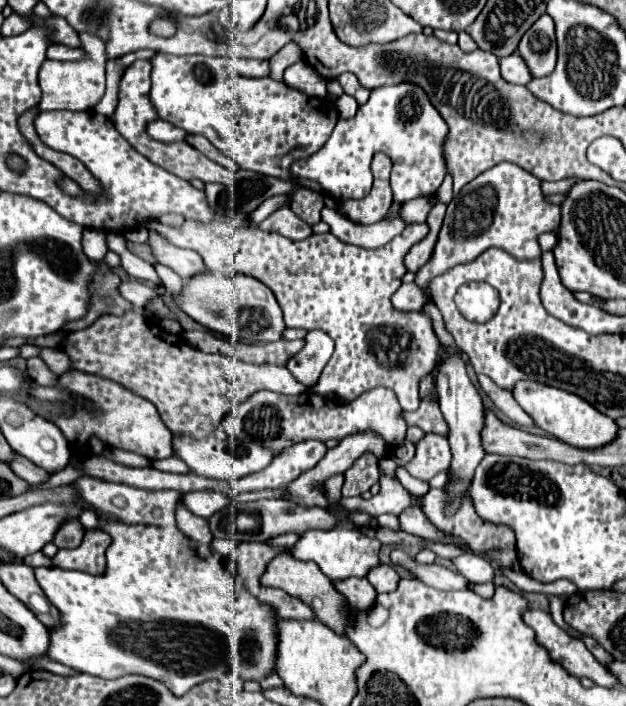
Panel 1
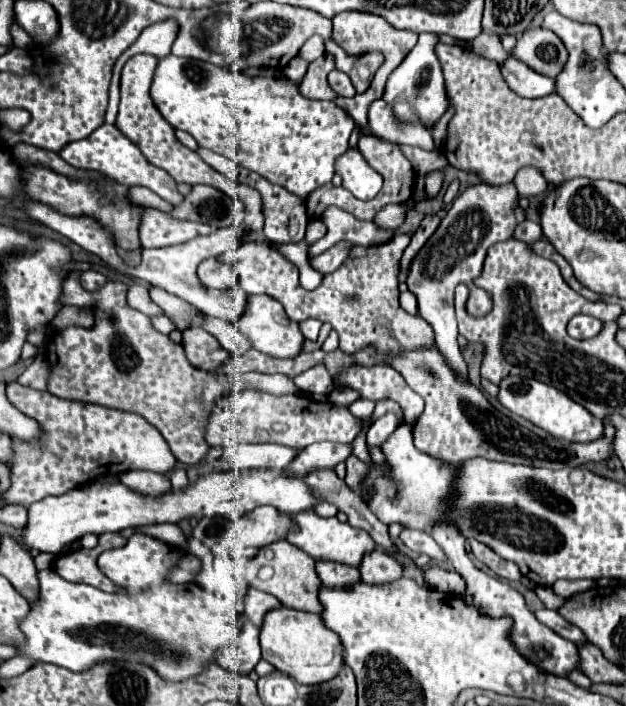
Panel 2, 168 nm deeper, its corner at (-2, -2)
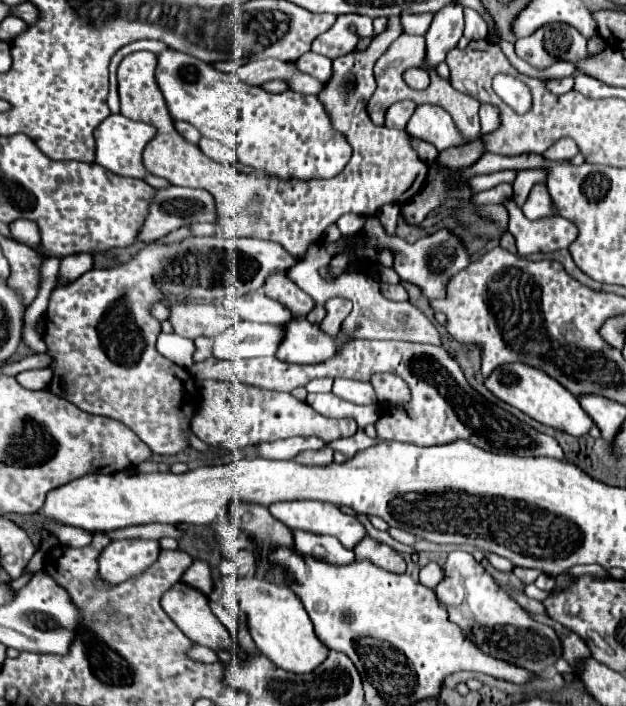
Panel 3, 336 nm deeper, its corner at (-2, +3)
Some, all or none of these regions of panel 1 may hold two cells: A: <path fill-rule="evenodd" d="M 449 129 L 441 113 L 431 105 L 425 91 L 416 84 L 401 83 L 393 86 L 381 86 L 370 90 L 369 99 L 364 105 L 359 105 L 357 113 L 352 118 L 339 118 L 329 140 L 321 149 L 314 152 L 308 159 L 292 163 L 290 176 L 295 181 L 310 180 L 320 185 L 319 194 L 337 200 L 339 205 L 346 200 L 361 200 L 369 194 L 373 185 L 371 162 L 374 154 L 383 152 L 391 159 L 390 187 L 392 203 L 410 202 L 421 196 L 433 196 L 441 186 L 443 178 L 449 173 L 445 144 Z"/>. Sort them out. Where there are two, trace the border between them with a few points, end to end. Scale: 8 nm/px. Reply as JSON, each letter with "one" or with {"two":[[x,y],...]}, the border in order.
{"A":"one"}

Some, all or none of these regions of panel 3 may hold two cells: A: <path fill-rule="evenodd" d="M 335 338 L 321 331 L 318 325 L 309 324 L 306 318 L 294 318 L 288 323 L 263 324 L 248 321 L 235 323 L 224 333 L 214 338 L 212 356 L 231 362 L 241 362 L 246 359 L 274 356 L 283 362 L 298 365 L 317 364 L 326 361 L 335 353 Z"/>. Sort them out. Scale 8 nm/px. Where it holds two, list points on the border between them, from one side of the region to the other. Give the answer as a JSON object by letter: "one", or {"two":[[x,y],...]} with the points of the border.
{"A":{"two":[[283,325],[283,336],[273,353],[274,355]]}}

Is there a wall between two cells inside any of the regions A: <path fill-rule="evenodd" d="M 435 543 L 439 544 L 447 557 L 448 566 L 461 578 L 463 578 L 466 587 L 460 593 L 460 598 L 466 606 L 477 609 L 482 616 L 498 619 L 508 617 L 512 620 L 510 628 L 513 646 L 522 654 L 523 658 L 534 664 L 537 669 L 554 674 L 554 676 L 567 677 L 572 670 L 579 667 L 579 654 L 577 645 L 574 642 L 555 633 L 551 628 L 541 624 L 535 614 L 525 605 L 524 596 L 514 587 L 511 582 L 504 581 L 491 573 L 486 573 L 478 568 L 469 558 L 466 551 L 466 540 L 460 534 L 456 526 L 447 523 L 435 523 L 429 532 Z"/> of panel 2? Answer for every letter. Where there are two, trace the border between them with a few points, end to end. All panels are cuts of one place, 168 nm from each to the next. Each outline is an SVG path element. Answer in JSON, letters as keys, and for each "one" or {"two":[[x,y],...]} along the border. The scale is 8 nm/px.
{"A":"one"}

